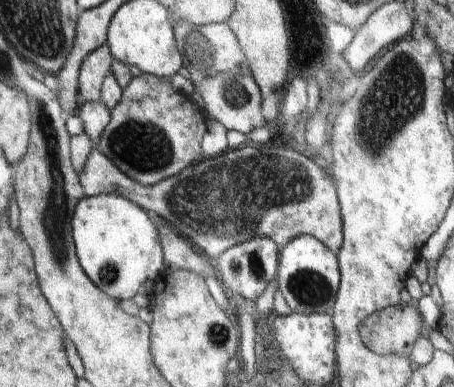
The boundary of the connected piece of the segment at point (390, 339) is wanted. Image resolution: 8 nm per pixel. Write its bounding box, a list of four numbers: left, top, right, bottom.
[359,303,428,356]

